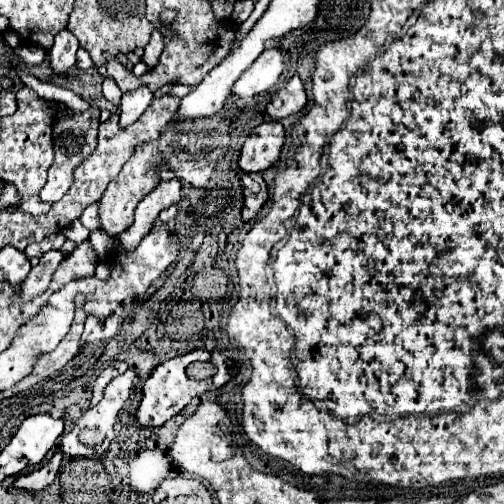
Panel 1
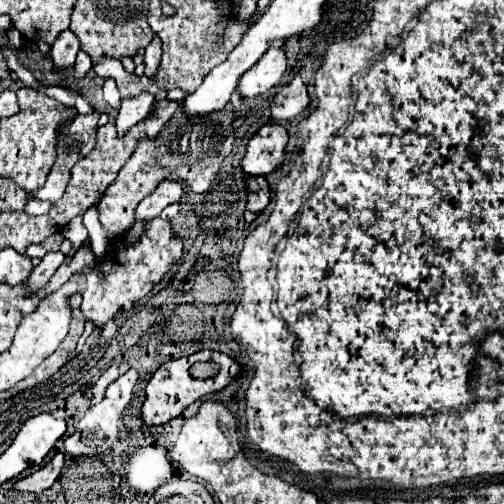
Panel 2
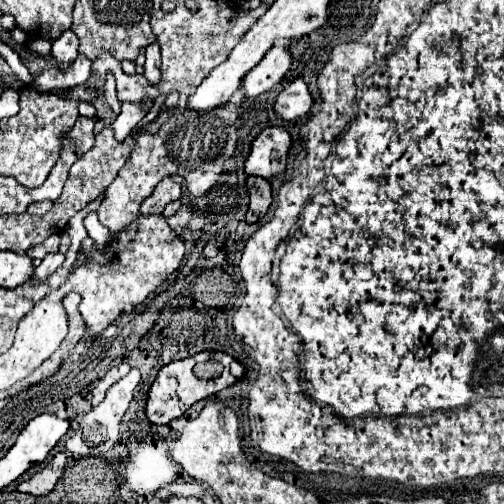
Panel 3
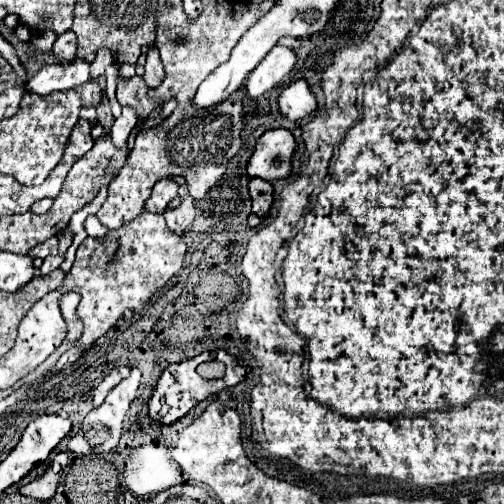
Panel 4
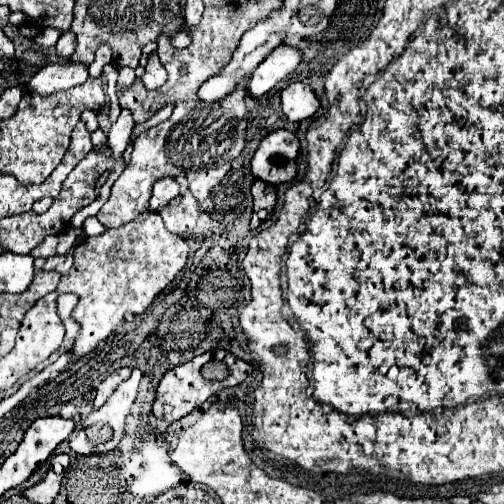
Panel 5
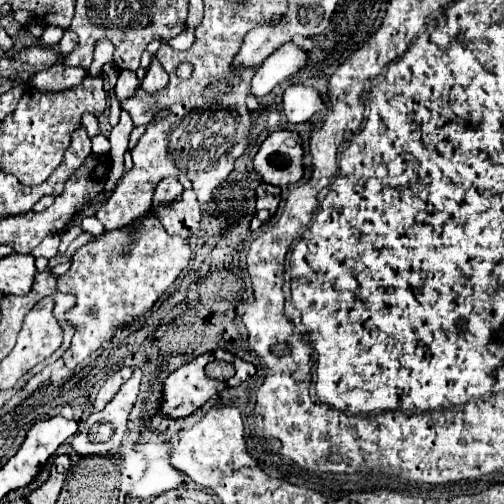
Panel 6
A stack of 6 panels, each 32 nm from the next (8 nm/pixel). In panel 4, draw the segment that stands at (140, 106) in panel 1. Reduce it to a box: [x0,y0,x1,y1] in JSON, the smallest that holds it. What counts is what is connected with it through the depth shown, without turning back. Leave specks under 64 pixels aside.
[110,106,138,148]

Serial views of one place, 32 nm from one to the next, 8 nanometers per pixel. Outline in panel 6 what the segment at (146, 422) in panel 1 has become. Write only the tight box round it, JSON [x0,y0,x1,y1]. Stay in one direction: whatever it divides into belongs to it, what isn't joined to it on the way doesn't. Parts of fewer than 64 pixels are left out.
[158,349,248,420]

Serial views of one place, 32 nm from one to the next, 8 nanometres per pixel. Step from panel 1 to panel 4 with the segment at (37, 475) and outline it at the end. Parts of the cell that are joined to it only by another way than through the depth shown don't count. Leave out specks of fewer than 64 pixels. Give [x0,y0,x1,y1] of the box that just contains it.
[18,454,66,502]

